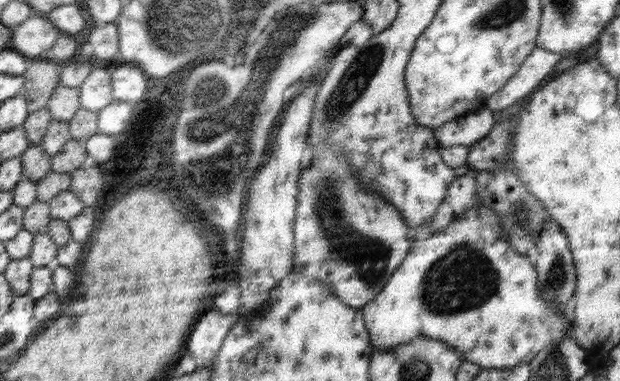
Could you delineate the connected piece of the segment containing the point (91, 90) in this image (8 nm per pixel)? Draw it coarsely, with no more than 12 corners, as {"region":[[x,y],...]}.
{"region":[[93,67],[80,85],[80,105],[98,112],[114,101],[107,67]]}

